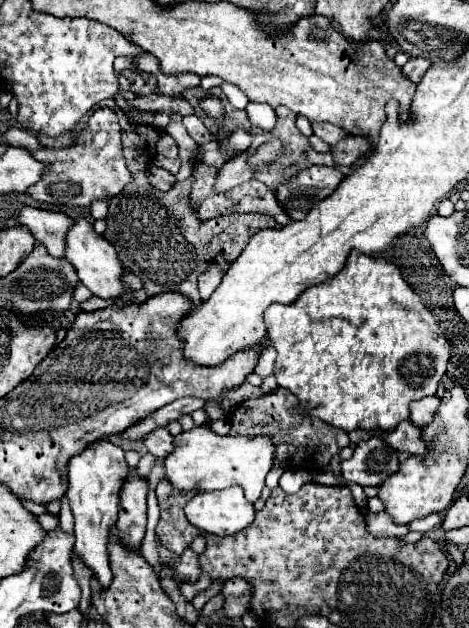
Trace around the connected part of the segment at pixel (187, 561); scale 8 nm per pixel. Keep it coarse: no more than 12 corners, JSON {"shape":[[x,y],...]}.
{"shape":[[190,548],[174,570],[176,582],[194,582],[202,574],[198,554]]}

